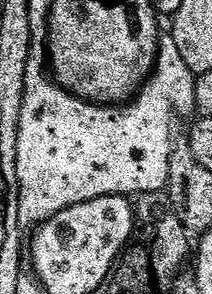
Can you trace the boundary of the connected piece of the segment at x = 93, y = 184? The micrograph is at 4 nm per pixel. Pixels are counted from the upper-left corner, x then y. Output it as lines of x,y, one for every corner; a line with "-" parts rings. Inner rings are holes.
161,35
156,54
156,67
144,87
133,99
115,106
79,100
67,88
61,88
49,79
45,65
43,68
38,60
33,58
28,62
26,90
18,122
16,177
20,191
18,214
21,225
39,226
70,206
78,206
82,202
90,202
103,196
132,198
149,186
156,190
167,189
168,163
174,143
172,123
176,120
176,112
191,113
196,107
196,76
186,66
172,35

